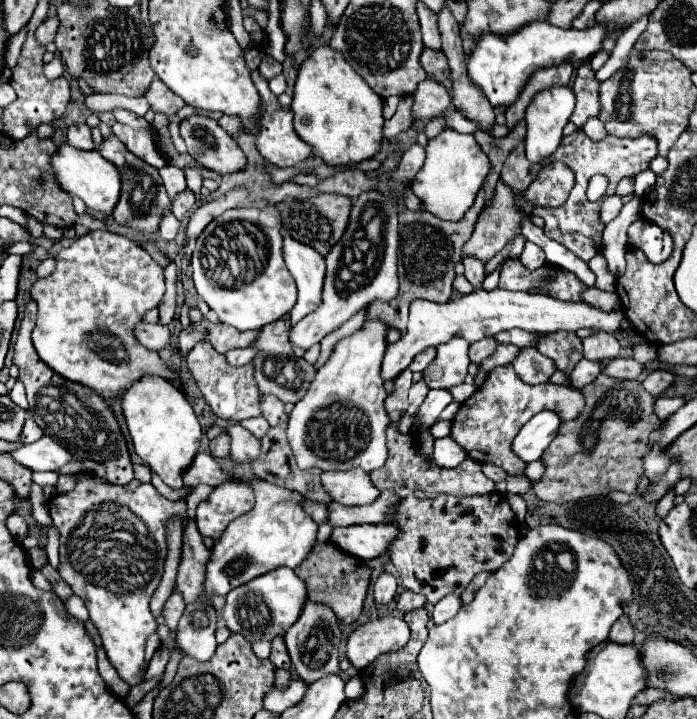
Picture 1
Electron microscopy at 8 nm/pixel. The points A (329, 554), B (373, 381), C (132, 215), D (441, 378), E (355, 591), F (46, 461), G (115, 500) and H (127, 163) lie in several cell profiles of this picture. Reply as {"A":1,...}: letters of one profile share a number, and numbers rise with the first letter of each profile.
{"A":1,"B":2,"C":3,"D":4,"E":1,"F":5,"G":6,"H":3}

